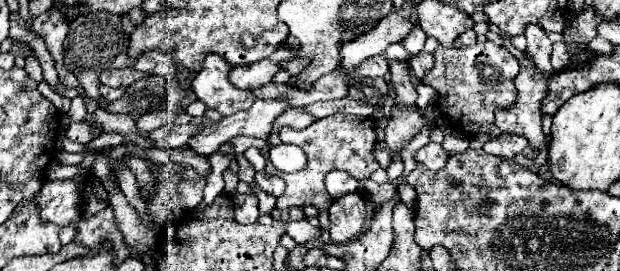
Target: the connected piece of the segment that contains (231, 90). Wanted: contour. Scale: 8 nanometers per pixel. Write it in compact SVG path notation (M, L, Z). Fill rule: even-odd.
M207 56L201 64L201 72L197 72L191 82L191 90L197 100L201 100L207 108L221 112L223 116L231 116L253 106L253 94L235 88L229 82L229 70L231 66L225 58Z

